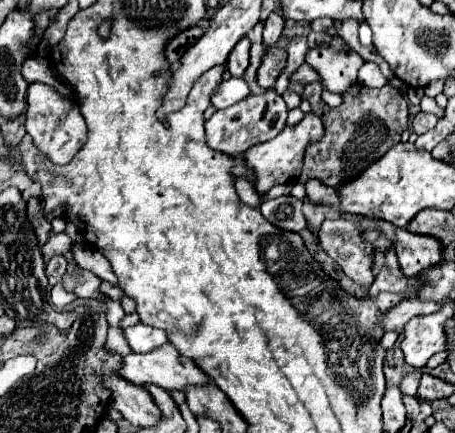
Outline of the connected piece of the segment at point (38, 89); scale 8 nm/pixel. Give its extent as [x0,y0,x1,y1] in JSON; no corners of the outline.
[25,82,87,166]

